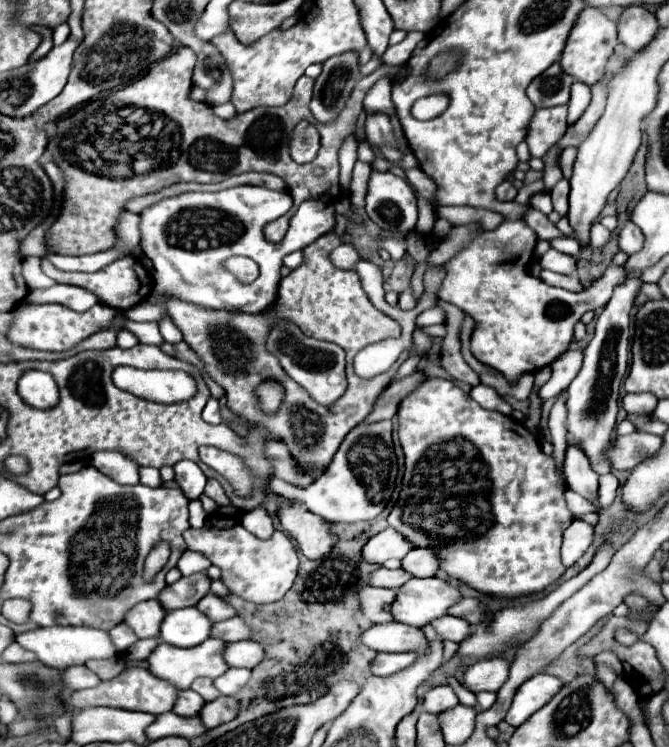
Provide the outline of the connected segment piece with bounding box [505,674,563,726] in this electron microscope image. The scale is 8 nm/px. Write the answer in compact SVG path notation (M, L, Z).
M535 674L533 678L525 680L515 692L513 704L505 714L505 722L511 726L523 724L533 712L545 706L557 694L561 686L563 682L549 674Z

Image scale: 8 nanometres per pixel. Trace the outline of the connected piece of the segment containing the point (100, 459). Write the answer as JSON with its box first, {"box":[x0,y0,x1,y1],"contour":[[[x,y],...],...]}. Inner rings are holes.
{"box":[91,450,139,484],"contour":[[[119,450],[95,452],[91,458],[91,464],[119,484],[137,484],[139,482],[139,464]]]}

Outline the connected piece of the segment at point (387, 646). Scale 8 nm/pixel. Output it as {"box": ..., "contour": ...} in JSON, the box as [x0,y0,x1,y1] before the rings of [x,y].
{"box":[361,622,427,652],"contour":[[[399,622],[369,626],[361,634],[361,642],[375,652],[415,652],[427,648],[421,628]]]}

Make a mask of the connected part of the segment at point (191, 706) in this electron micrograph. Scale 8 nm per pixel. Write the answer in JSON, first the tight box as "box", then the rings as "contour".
{"box":[173,690,203,716],"contour":[[[183,690],[177,696],[177,702],[173,706],[173,712],[179,716],[197,716],[197,712],[203,708],[203,698],[195,694],[193,690]]]}

